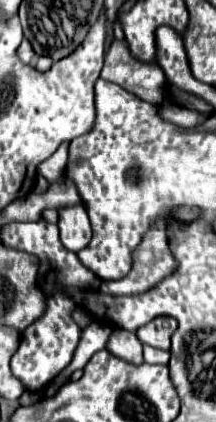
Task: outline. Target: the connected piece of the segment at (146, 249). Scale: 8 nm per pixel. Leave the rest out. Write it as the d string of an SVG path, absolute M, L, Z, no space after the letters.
M157 226L157 230L151 230L151 234L145 236L145 242L141 242L141 250L137 250L133 270L127 274L127 278L117 282L103 282L99 292L111 296L135 296L147 292L171 276L177 270L177 264L177 258L169 250L165 230Z

